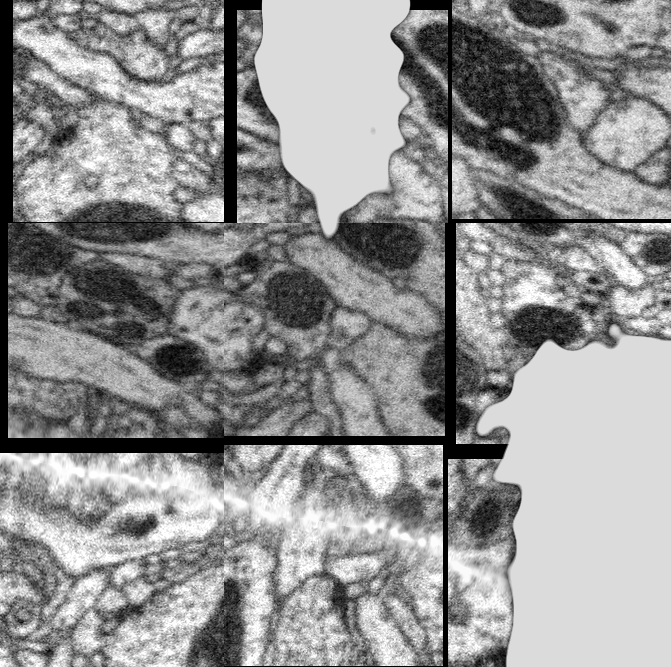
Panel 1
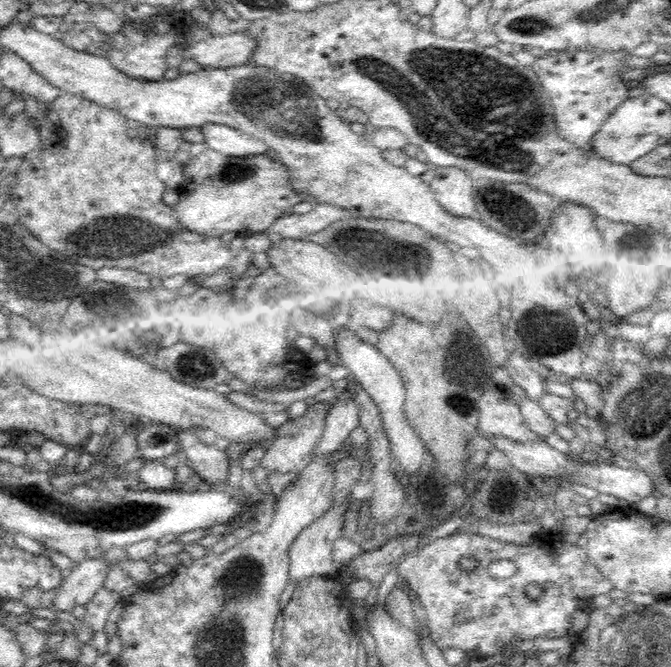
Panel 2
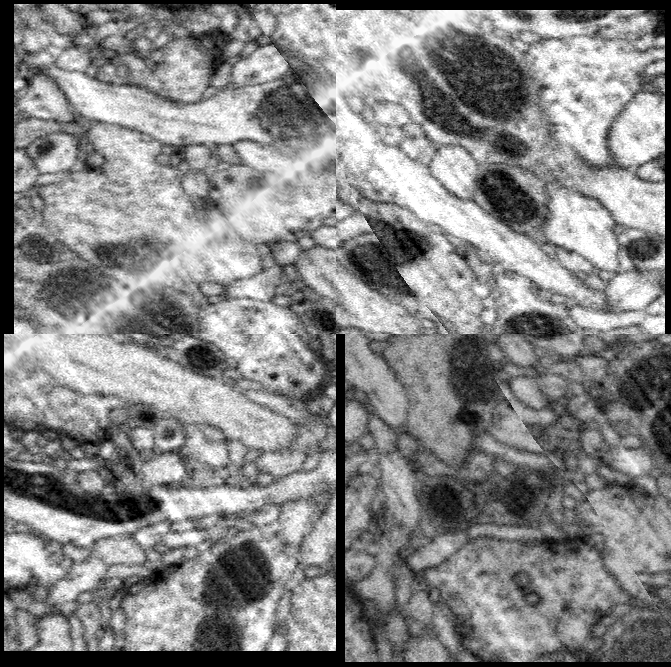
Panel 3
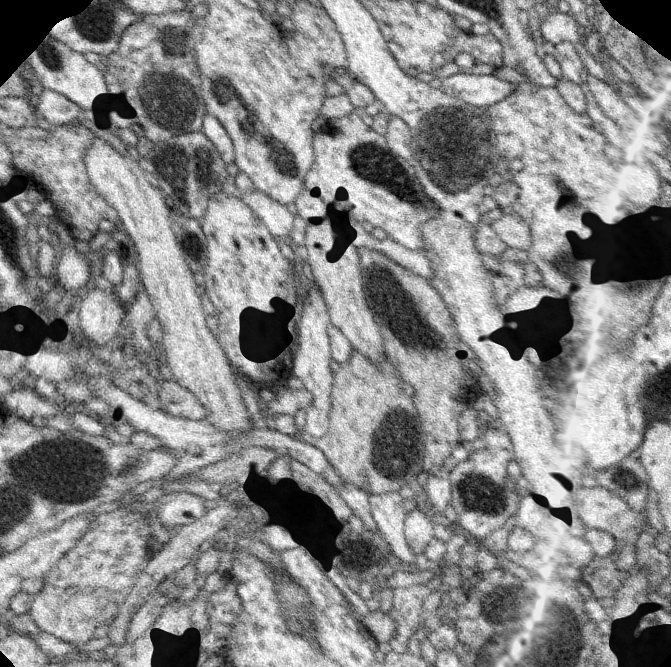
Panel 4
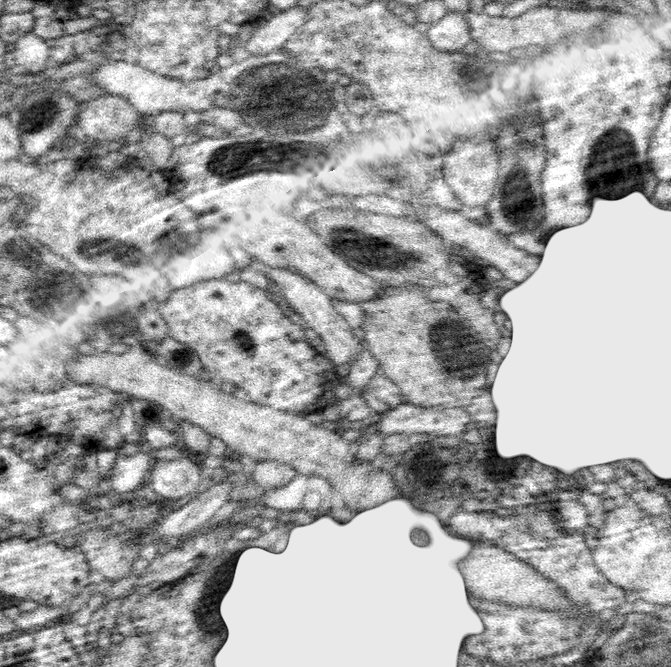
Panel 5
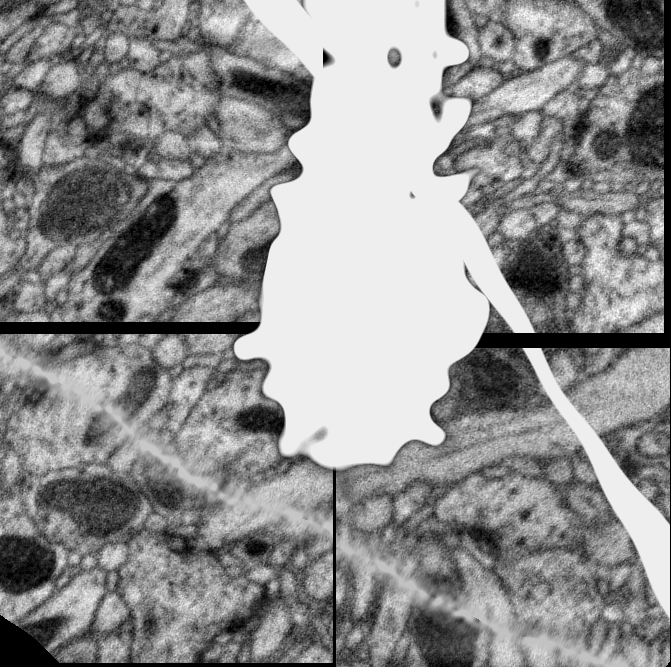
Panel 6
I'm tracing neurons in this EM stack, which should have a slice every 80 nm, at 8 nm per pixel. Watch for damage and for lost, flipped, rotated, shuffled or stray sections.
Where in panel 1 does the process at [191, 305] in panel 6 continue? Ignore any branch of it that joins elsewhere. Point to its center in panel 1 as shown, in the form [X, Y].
[348, 284]

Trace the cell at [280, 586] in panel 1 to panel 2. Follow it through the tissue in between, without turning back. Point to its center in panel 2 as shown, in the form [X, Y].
[311, 553]

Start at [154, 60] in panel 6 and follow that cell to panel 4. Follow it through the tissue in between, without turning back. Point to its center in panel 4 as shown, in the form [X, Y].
[638, 186]

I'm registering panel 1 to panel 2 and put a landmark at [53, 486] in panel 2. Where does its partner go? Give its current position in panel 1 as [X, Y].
[54, 490]

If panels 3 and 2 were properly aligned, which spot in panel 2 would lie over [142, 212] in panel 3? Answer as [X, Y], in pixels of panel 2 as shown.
[113, 196]

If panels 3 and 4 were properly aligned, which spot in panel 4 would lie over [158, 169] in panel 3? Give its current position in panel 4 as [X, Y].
[323, 75]

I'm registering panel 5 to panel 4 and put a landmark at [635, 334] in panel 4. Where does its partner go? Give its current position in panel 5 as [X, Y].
[551, 144]

